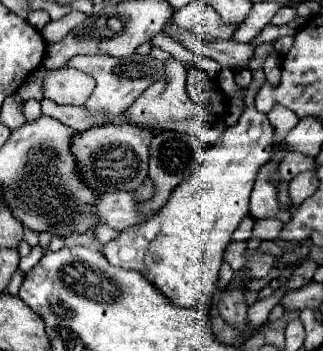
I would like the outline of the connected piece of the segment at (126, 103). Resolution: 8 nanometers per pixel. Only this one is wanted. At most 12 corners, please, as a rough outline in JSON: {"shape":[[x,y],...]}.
{"shape":[[76,55],[64,67],[96,79],[86,109],[118,117],[152,83],[164,61]]}

